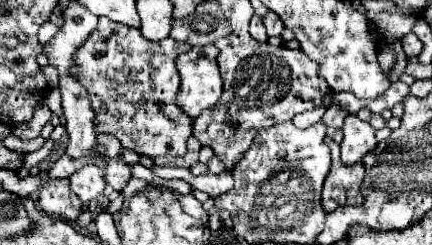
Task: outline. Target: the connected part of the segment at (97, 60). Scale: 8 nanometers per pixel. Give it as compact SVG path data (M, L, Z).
M99 17L97 29L89 35L83 47L77 51L75 73L85 85L91 101L91 109L95 113L95 131L97 135L109 133L121 141L125 149L133 149L139 155L159 157L159 155L185 155L187 139L193 131L193 121L189 115L183 115L175 105L175 97L179 93L179 73L175 69L175 57L183 51L189 51L187 43L177 43L171 37L163 41L143 39L141 31L135 27L123 27L121 23Z

